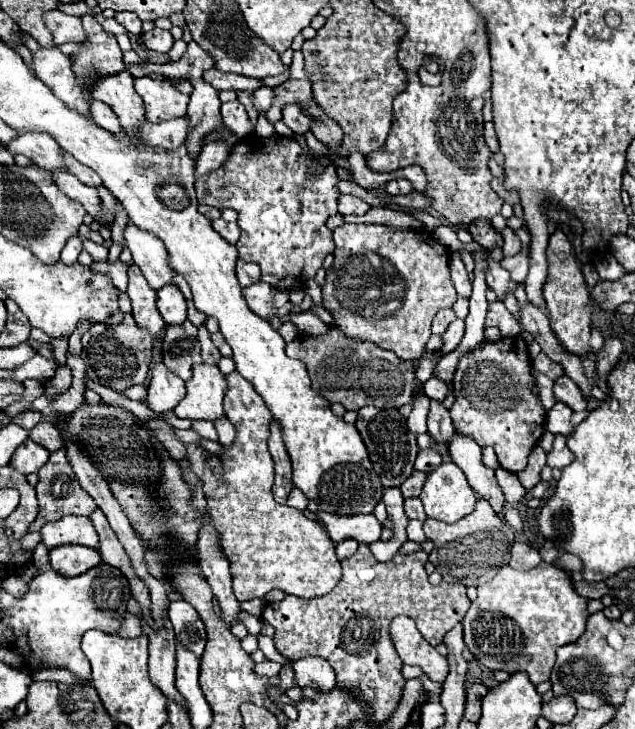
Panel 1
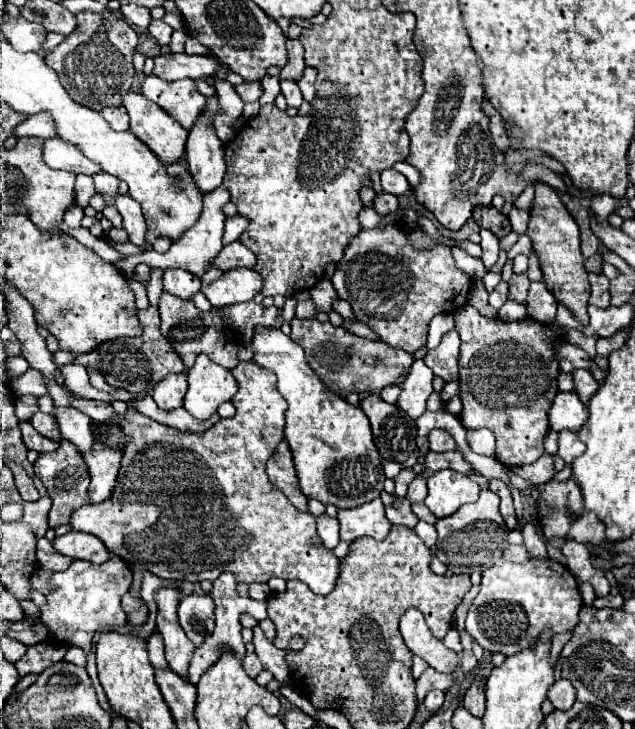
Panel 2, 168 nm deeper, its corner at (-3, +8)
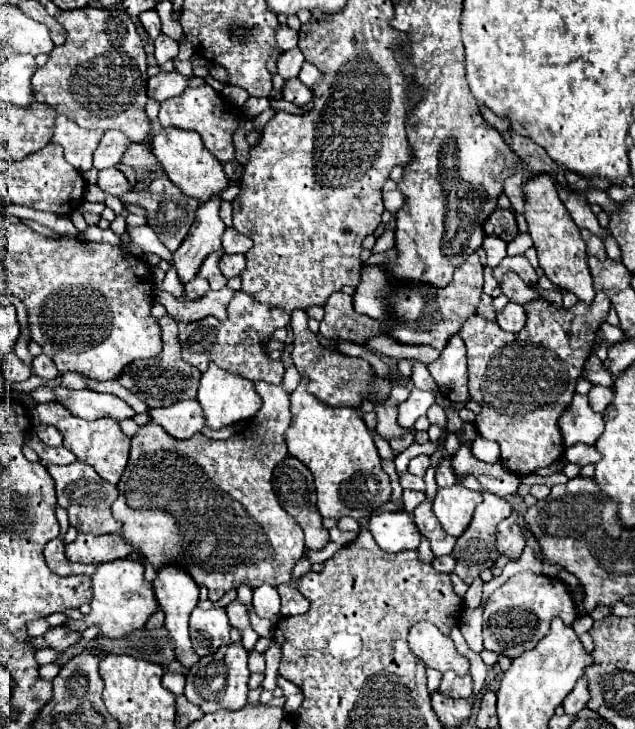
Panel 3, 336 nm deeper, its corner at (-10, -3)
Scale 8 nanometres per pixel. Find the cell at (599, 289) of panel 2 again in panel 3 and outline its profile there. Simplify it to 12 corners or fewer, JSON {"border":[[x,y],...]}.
{"border":[[606,293],[472,315],[474,425],[516,475],[564,455],[558,419],[608,315]]}

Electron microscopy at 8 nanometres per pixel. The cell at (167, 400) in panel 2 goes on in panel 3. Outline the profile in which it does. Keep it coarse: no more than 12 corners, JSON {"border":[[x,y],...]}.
{"border":[[198,401],[150,409],[150,419],[174,439],[206,425]]}

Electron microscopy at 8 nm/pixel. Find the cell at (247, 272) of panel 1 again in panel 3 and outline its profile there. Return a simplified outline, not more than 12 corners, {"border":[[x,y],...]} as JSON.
{"border":[[244,255],[220,257],[220,271],[228,279],[240,275]]}

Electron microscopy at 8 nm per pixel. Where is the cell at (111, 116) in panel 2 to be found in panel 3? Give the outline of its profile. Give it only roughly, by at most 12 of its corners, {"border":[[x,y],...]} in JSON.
{"border":[[108,131],[94,151],[94,167],[116,167],[128,137]]}

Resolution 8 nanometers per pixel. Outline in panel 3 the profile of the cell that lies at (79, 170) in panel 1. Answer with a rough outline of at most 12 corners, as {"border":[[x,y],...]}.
{"border":[[170,179],[122,195],[146,209],[146,221],[174,253],[188,235],[196,199]]}

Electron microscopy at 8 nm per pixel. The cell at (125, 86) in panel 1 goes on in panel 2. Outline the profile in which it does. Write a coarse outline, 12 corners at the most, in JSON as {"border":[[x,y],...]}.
{"border":[[135,90],[121,98],[131,132],[165,164],[185,152],[187,130]]}

